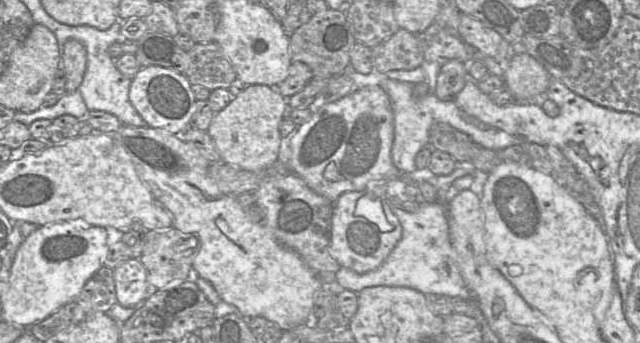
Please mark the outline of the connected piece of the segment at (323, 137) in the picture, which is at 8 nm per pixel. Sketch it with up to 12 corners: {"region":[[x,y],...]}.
{"region":[[380,85],[322,105],[289,137],[287,167],[333,204],[379,196],[397,178],[430,183],[446,204],[454,181],[402,173],[394,116]]}

